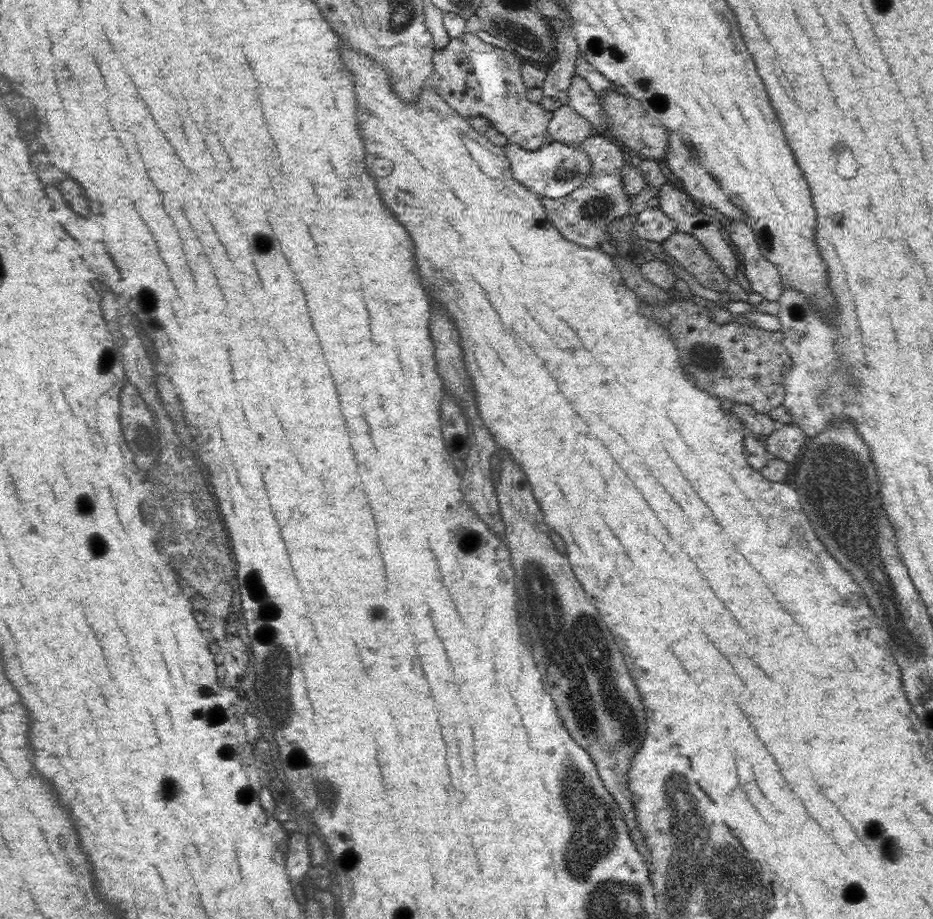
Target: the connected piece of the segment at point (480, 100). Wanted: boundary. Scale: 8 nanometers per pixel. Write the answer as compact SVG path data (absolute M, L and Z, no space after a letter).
M462 34L458 38L451 38L448 46L433 54L433 72L427 83L436 94L443 98L448 106L457 110L464 118L484 116L488 118L490 126L504 134L509 144L518 145L524 150L538 150L542 146L553 144L554 139L549 133L549 124L553 113L546 110L541 103L534 104L527 99L527 86L521 76L522 60L516 52L486 44L475 34Z

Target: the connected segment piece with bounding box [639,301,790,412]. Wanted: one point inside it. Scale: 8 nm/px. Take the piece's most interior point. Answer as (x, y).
(733, 361)

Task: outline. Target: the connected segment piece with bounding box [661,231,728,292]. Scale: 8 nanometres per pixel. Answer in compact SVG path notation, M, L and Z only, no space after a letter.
M682 231L672 233L661 242L662 250L670 254L678 264L685 268L706 288L725 292L726 275L721 271L719 262L712 258L698 239Z

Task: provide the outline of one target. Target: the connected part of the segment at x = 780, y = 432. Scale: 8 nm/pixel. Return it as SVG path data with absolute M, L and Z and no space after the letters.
M793 423L776 426L764 443L768 458L784 460L787 463L797 462L803 444L808 439L805 432Z

